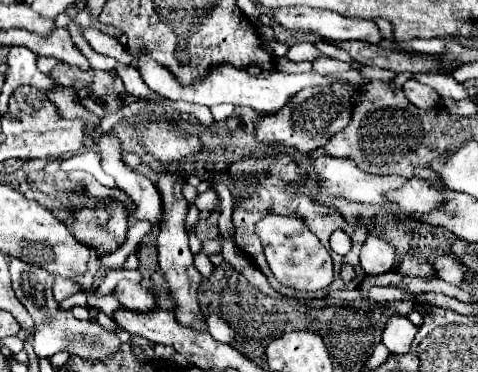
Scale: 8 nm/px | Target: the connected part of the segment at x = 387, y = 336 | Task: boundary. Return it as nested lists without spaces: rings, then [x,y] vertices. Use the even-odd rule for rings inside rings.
[[[395,316],[395,318],[387,320],[381,342],[385,344],[385,348],[389,350],[391,356],[407,354],[415,334],[417,334],[417,328],[411,324],[411,320],[407,316]]]

